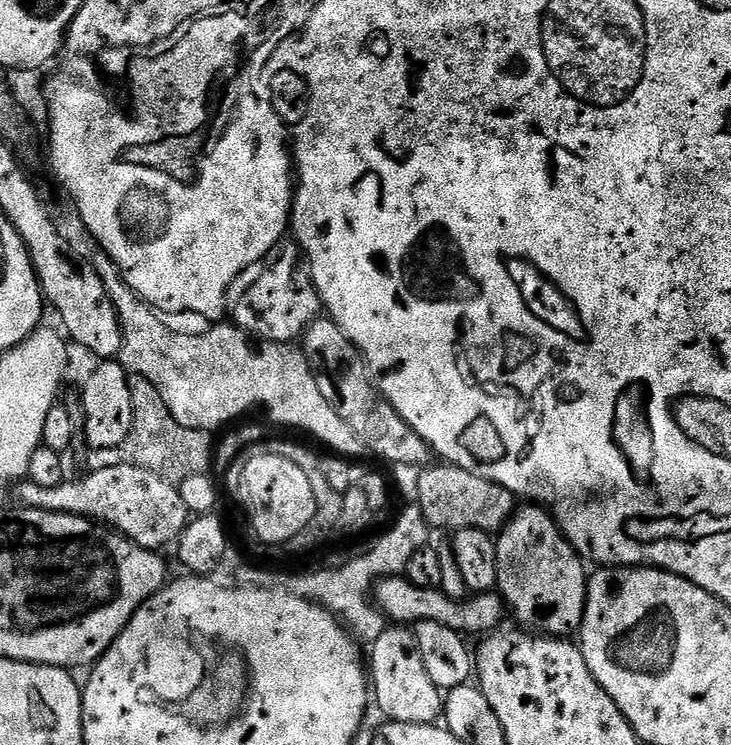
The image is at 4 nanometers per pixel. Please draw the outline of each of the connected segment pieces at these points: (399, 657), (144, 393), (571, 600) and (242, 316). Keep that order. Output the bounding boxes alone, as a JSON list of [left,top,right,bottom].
[[370,626,446,724],[122,376,213,486],[496,506,589,638],[230,238,322,344]]

